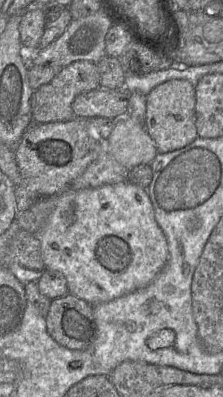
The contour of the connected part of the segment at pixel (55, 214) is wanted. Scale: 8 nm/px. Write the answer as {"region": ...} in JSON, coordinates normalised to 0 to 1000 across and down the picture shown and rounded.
{"region":[[[578,456],[291,481],[251,491],[251,516],[170,589],[202,678],[269,685],[296,703],[305,738],[413,771],[498,758],[664,718],[753,655],[749,605],[700,562],[655,476]]]}

